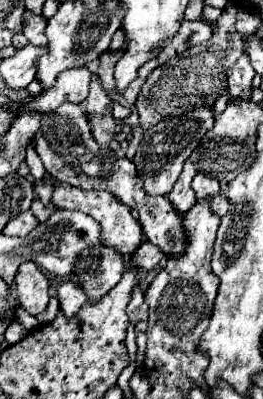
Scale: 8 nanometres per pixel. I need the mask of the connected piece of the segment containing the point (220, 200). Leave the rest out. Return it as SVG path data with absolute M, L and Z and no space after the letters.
M217 195L217 197L211 201L211 209L213 209L219 217L227 215L227 211L229 211L229 199L227 199L225 195Z

